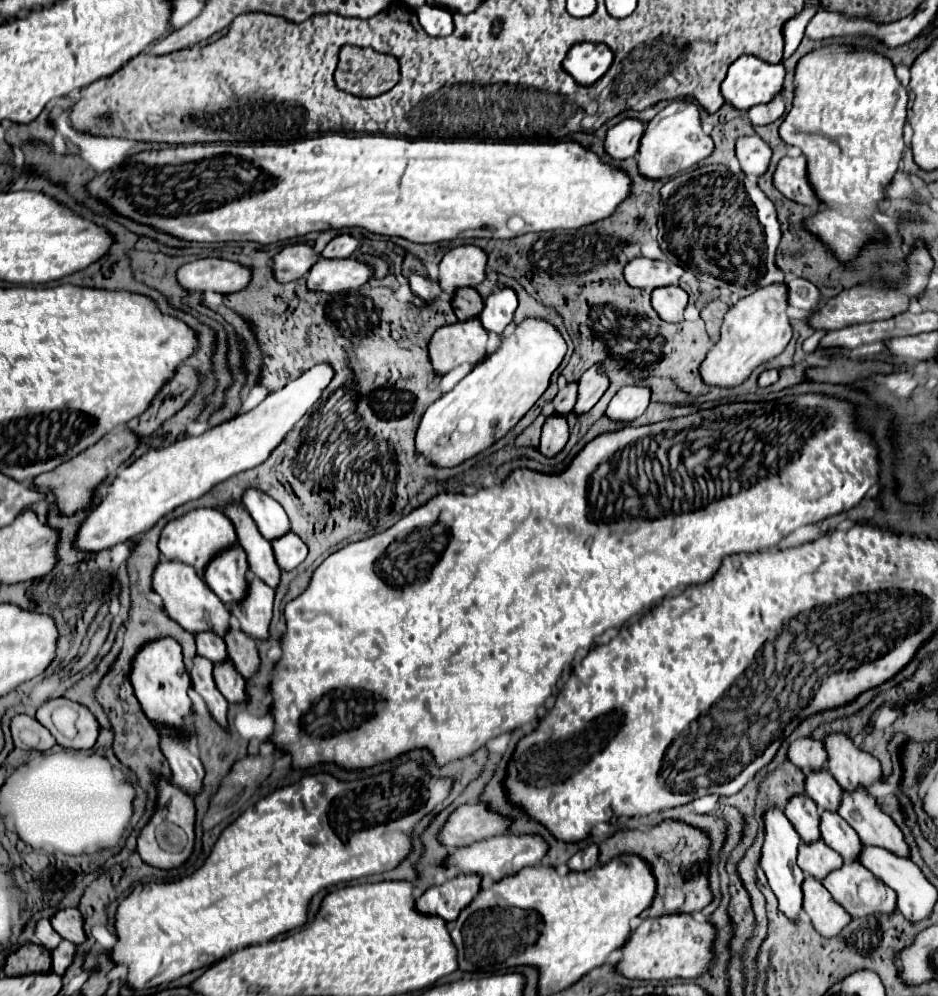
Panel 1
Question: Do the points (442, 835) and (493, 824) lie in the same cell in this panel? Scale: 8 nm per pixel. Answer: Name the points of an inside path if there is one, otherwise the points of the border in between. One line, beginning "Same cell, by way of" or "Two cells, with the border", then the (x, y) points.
Same cell, by way of (467, 830)

